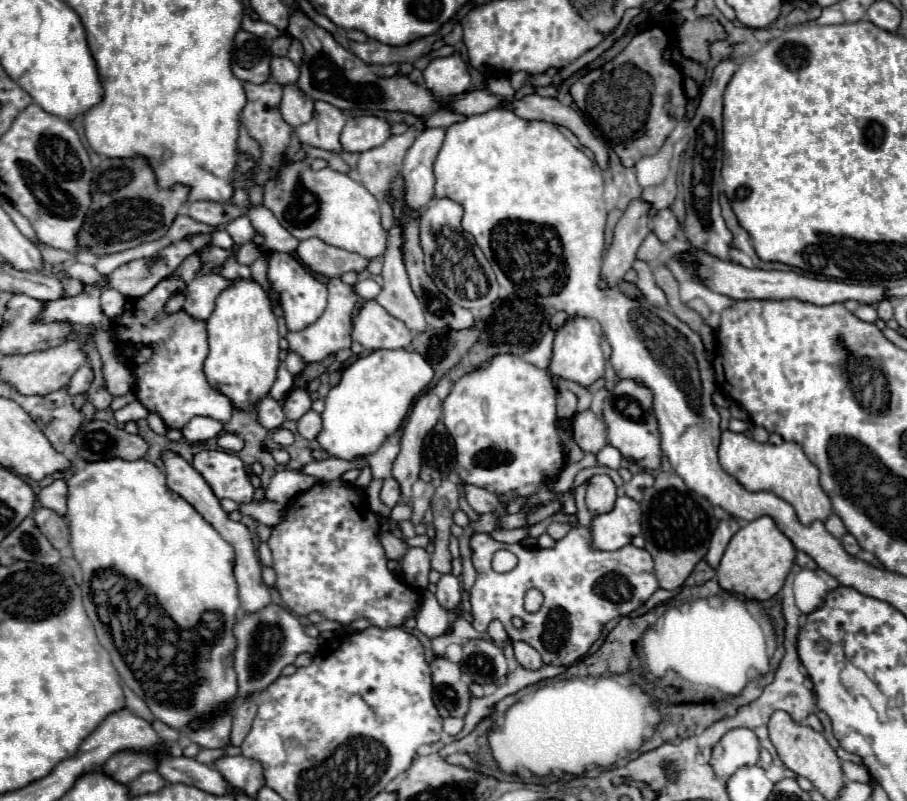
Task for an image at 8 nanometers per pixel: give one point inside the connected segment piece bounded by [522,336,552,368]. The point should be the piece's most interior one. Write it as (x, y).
(538, 356)

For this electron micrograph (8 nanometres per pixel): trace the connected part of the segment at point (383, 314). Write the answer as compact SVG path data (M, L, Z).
M362 300L358 314L352 318L352 340L366 350L406 348L412 342L408 328L376 300Z

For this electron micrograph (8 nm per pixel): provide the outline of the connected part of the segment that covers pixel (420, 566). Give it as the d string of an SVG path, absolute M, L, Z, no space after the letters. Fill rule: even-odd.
M410 548L400 562L404 580L414 590L426 590L428 572L430 572L430 556L424 548Z

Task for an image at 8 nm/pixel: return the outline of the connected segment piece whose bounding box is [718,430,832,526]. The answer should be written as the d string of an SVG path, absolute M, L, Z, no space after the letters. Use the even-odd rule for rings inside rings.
M726 430L720 436L718 456L722 468L732 474L746 490L768 490L778 498L786 500L790 506L794 506L804 526L816 520L826 522L826 518L832 516L832 502L820 488L820 470L806 458L806 454L800 450L800 446L796 446L796 442L782 442L780 446L760 444L748 438L746 434L734 434Z

